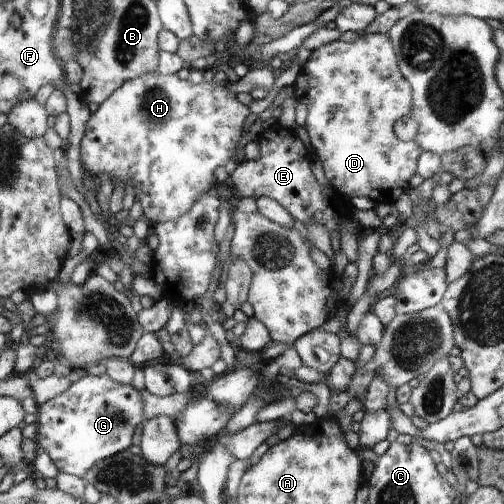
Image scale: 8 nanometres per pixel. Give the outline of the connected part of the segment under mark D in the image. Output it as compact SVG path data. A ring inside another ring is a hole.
M364 32L364 36L354 42L338 39L314 50L308 61L301 66L300 74L292 88L293 99L304 104L308 110L304 127L310 136L314 155L322 162L324 174L332 188L349 197L364 196L377 204L394 205L408 190L408 182L416 172L416 160L422 156L423 147L415 139L402 141L394 133L396 120L411 116L414 96L411 84L398 68L388 33Z

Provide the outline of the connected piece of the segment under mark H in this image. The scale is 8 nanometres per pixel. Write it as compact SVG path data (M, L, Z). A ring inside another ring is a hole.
M158 72L127 81L90 115L80 140L78 158L85 172L95 178L98 174L108 175L114 187L131 182L136 199L141 204L142 217L154 224L175 221L191 212L204 192L214 184L214 170L218 166L228 167L228 160L236 154L236 144L242 136L242 124L250 114L232 92L228 96L224 85L215 83L214 92L210 82L202 81L202 84L194 85L177 74L164 76Z

